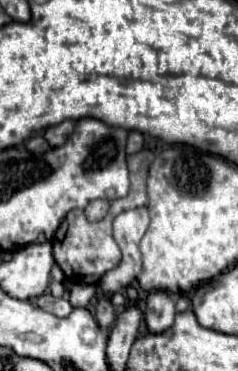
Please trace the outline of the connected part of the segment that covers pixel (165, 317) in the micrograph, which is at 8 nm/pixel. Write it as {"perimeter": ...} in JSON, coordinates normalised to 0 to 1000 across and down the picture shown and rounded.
{"perimeter":[[[643,784],[618,801],[618,827],[601,838],[609,892],[626,898],[685,898],[727,876],[735,860],[735,811],[693,784]]]}

